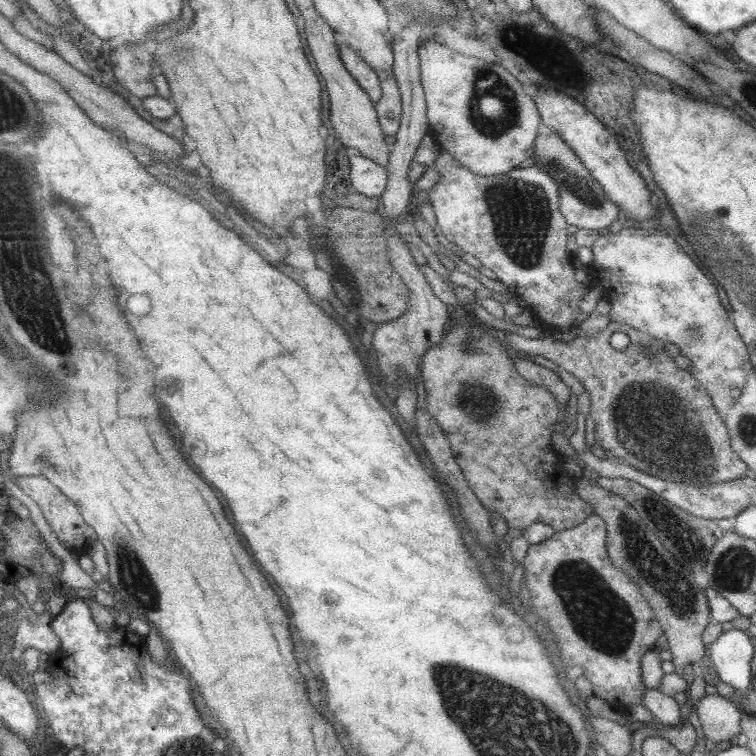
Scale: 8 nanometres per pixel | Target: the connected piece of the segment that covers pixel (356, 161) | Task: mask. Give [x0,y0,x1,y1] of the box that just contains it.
[349,154,387,199]

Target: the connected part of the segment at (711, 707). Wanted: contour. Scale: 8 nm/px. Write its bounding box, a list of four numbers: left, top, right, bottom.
[696,695,740,743]

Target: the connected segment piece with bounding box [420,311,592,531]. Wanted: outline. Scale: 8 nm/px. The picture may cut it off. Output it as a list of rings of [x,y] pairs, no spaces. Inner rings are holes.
[[[471,312],[458,313],[455,319],[450,315],[449,324],[446,332],[442,336],[442,341],[435,346],[426,348],[425,353],[421,356],[420,375],[422,376],[423,387],[425,388],[425,410],[429,413],[429,417],[433,418],[433,421],[437,423],[439,429],[444,432],[445,439],[449,443],[450,451],[452,452],[454,461],[457,463],[459,469],[461,469],[462,475],[466,479],[467,487],[473,492],[473,495],[477,497],[480,504],[485,507],[485,510],[489,514],[496,512],[499,516],[504,518],[508,528],[517,528],[524,530],[530,524],[534,522],[542,522],[553,528],[554,531],[565,530],[573,528],[576,524],[583,522],[585,517],[592,513],[592,508],[587,503],[581,501],[576,494],[576,484],[572,481],[570,473],[574,473],[575,470],[569,464],[569,461],[557,453],[550,443],[551,434],[553,434],[551,426],[559,418],[558,406],[555,403],[555,397],[549,394],[549,391],[545,390],[545,387],[535,387],[533,383],[527,383],[525,378],[521,378],[521,375],[517,373],[514,368],[513,357],[507,348],[502,345],[502,342],[497,340],[495,336],[489,335],[487,328],[492,329],[490,326],[482,324],[478,321]],[[477,454],[477,458],[483,458],[479,462],[473,462],[473,456]]]

